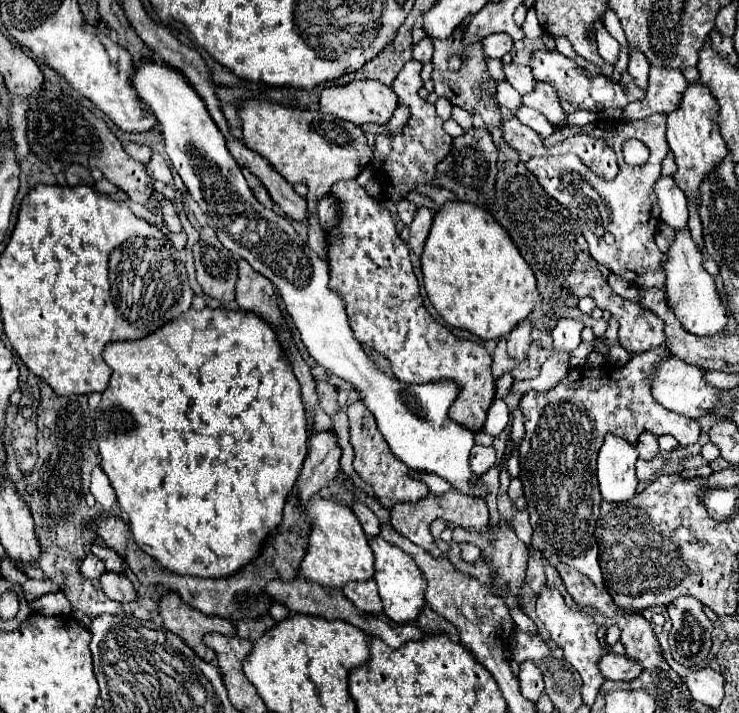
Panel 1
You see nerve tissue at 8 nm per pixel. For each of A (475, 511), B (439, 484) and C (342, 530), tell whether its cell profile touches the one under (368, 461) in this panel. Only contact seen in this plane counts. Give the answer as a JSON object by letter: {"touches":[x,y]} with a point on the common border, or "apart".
{"A":{"touches":[409,502]},"B":{"touches":[425,483]},"C":"apart"}

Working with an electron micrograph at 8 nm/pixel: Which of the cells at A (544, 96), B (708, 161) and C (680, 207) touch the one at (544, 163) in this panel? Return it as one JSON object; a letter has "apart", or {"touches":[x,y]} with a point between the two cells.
{"A":"apart","B":{"touches":[665,133]},"C":{"touches":[656,197]}}

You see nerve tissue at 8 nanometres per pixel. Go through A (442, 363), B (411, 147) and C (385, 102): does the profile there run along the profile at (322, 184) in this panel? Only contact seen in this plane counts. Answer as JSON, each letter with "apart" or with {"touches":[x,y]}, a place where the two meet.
{"A":{"touches":[328,246]},"B":{"touches":[371,158]},"C":{"touches":[339,118]}}

